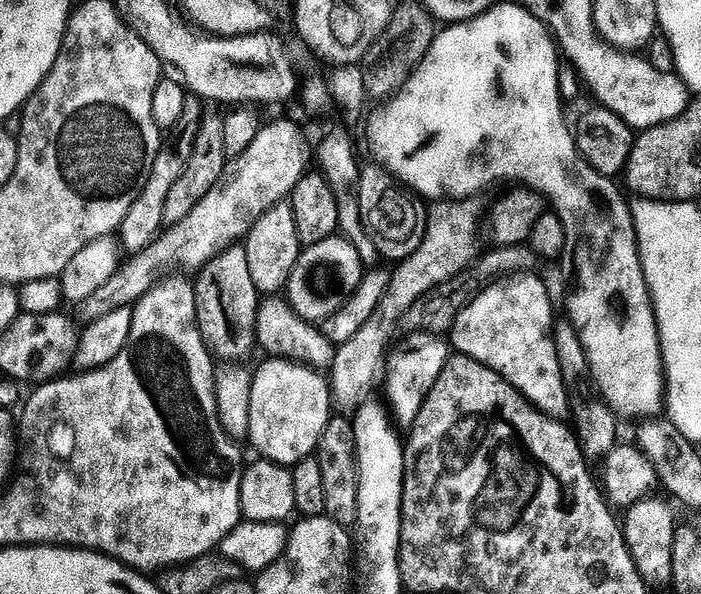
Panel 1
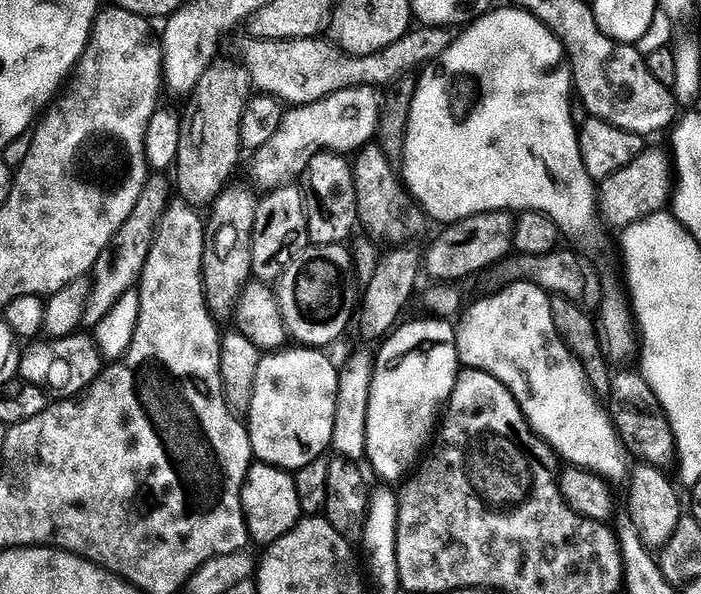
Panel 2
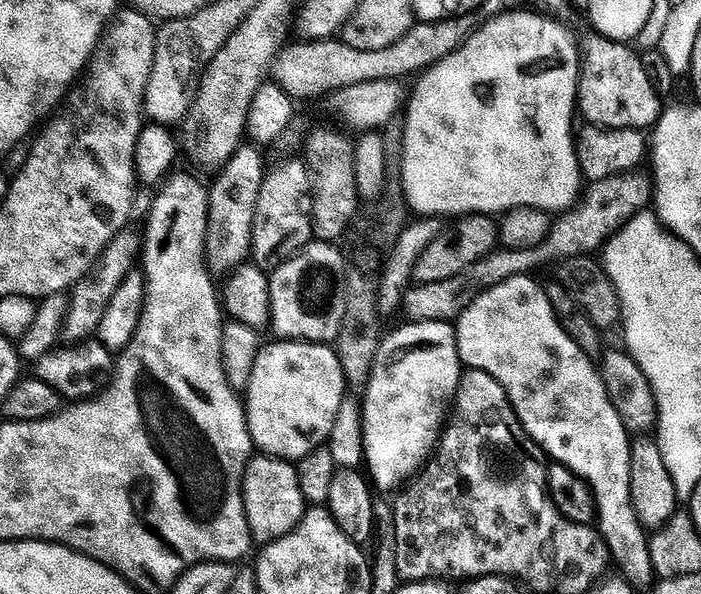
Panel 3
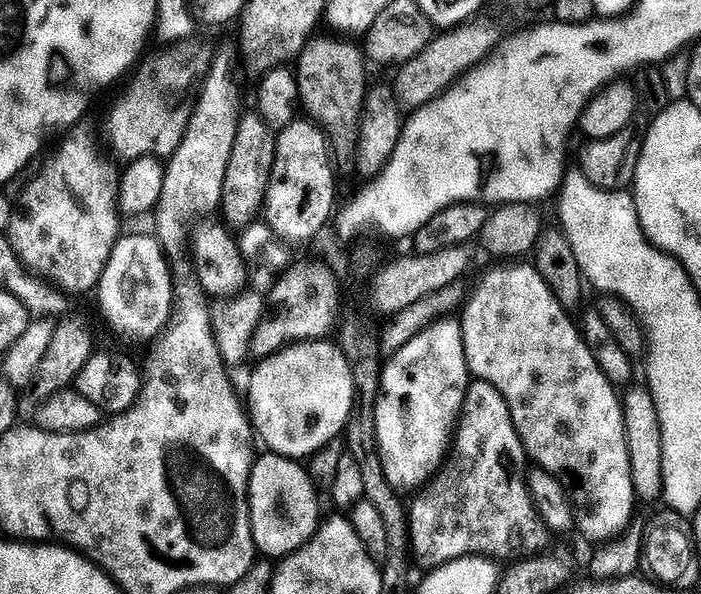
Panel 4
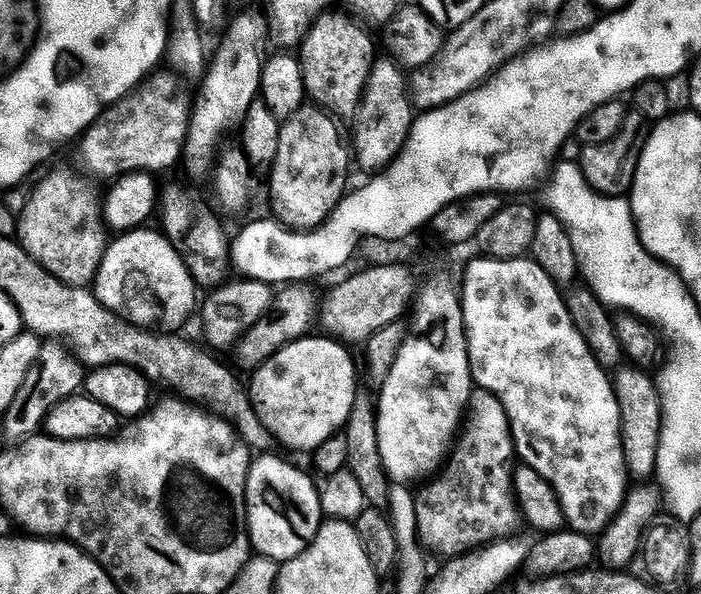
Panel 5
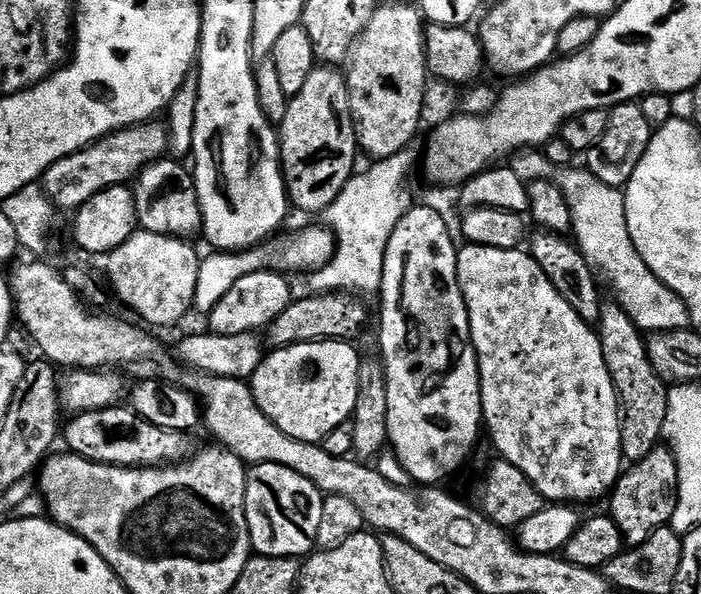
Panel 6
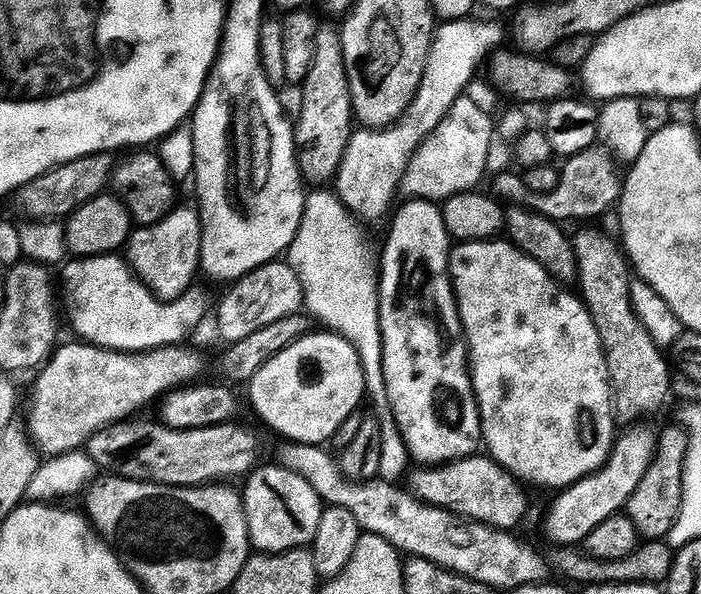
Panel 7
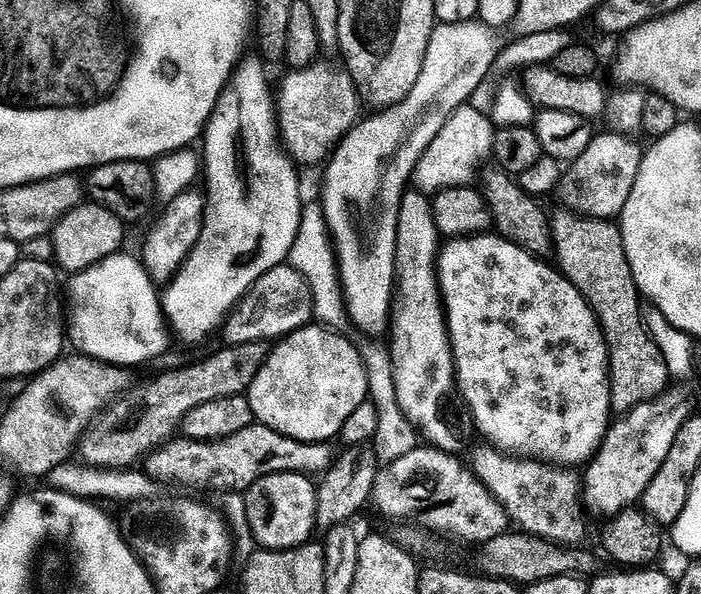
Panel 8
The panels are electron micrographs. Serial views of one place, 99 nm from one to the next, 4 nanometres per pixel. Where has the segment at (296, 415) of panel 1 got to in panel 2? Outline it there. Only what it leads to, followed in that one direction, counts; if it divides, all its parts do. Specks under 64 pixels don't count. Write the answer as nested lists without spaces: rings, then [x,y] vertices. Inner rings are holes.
[[[288,346],[278,352],[261,355],[258,378],[254,378],[254,398],[246,417],[252,455],[261,464],[297,470],[309,466],[333,447],[335,400],[338,398],[340,368],[327,351],[307,346]]]

